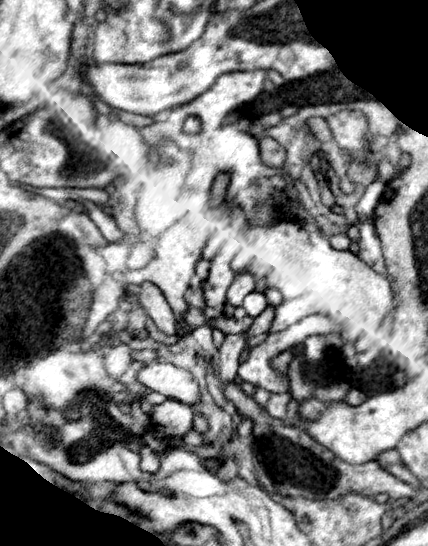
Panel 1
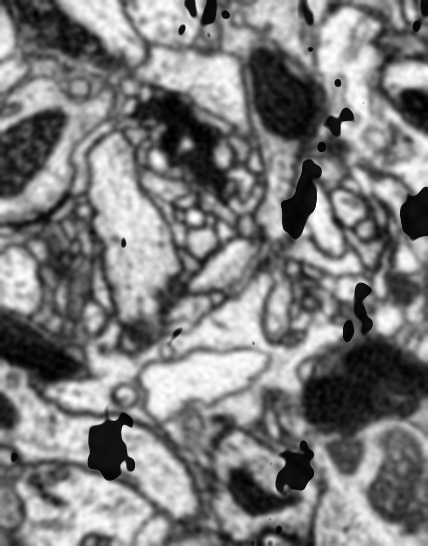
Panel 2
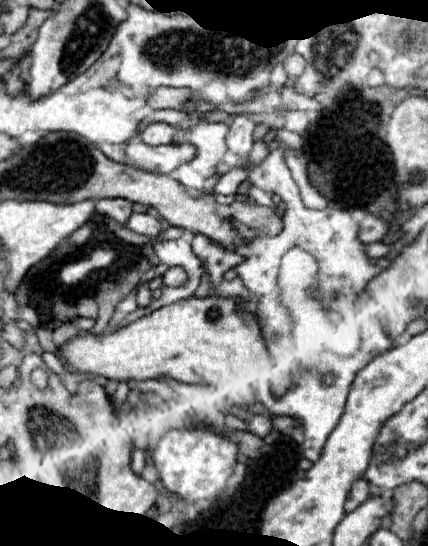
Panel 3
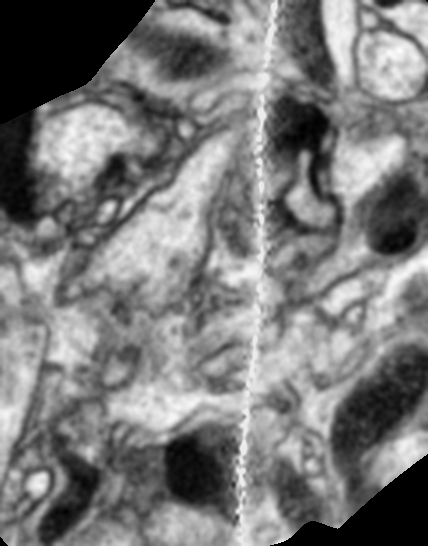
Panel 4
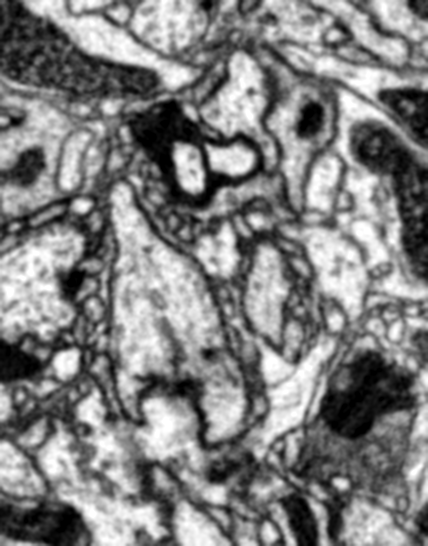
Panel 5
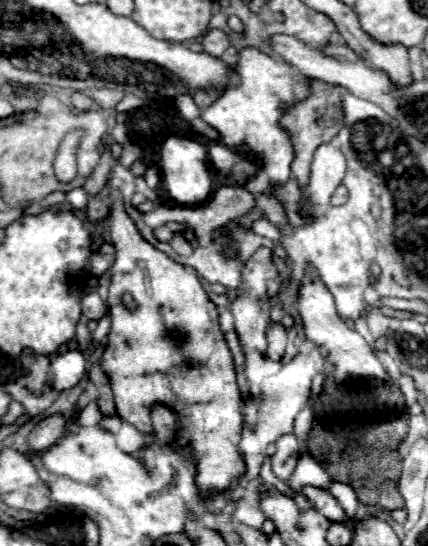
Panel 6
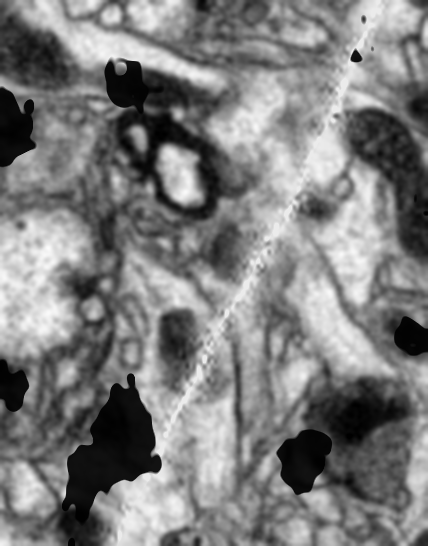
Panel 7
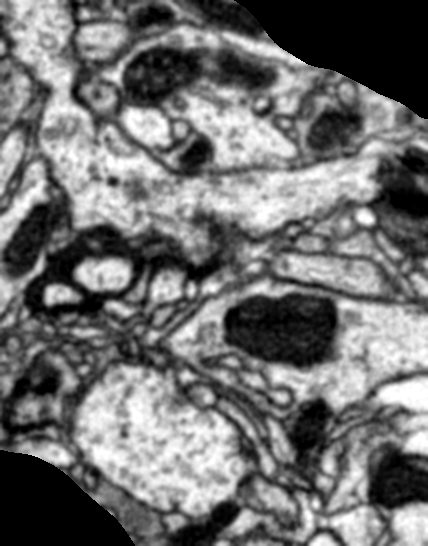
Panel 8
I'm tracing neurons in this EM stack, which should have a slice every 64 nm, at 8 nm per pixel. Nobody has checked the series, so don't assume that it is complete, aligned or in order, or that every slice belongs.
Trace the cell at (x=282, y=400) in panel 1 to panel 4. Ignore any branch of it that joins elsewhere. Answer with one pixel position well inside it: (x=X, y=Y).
(x=316, y=246)

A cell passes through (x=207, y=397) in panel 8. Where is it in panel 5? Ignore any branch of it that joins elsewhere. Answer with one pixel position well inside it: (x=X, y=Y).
(x=92, y=309)

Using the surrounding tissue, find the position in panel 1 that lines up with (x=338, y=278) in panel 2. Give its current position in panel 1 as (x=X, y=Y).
(x=132, y=361)

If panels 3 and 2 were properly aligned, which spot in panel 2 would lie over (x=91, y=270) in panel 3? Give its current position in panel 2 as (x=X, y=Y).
(x=192, y=152)

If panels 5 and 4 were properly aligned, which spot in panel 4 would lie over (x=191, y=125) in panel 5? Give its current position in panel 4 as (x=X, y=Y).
(x=315, y=151)

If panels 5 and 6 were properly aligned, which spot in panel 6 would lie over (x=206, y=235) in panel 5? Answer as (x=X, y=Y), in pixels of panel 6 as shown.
(x=204, y=239)

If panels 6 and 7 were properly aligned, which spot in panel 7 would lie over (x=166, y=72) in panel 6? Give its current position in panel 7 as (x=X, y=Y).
(x=157, y=78)

